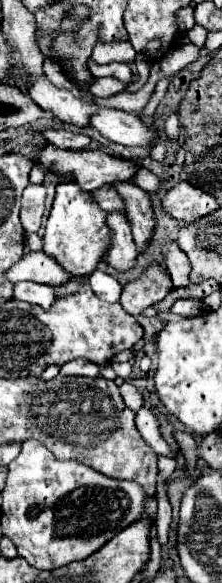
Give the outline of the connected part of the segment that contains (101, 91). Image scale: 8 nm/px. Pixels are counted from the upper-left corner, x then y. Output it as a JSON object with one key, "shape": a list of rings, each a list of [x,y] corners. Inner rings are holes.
{"shape":[[[109,77],[109,79],[95,79],[93,85],[91,85],[91,93],[95,97],[111,97],[111,95],[123,91],[123,89],[125,89],[125,85],[119,85],[113,77]]]}

